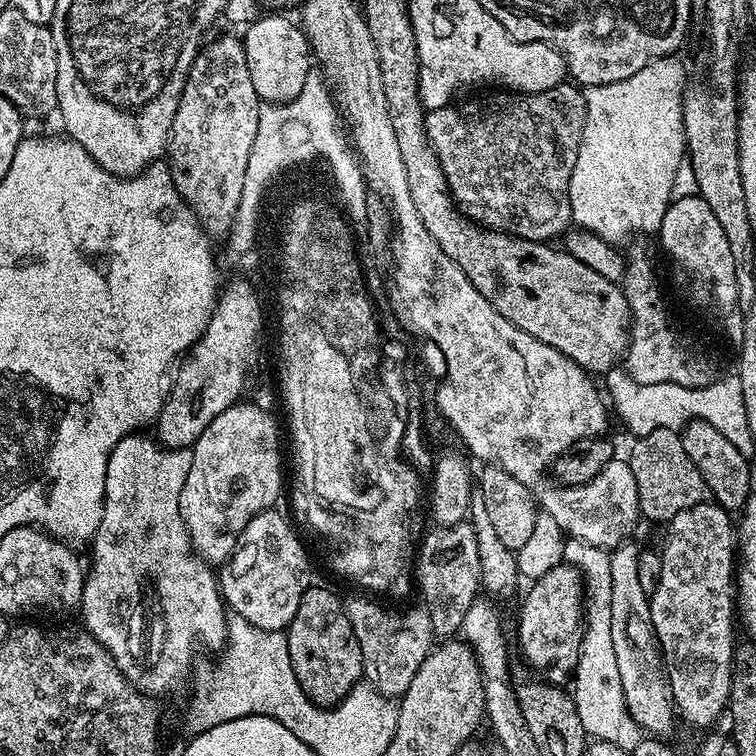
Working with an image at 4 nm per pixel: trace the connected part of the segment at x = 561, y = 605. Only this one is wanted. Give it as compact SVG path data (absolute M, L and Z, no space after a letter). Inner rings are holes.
M561 562L554 566L554 570L550 570L550 574L535 581L529 588L532 589L525 594L524 606L520 610L520 648L524 651L529 666L544 672L543 679L549 685L567 685L578 666L580 643L583 640L582 601L585 599L585 579L577 567Z

